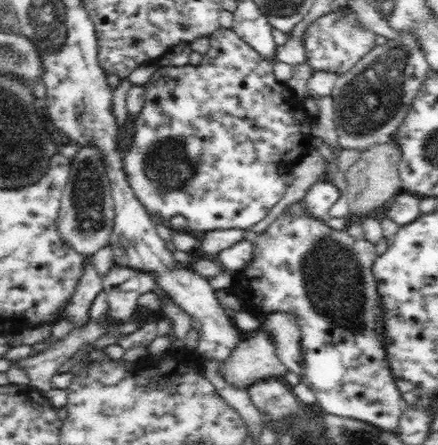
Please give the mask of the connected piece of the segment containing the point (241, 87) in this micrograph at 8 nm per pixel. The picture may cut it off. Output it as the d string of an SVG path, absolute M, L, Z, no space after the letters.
M219 27L216 32L208 36L210 41L209 51L203 55L202 62L198 65L188 64L186 66L159 67L143 86L147 91L145 106L134 121L134 140L130 148L124 152L121 162L124 165L124 172L128 185L132 187L134 195L146 208L146 211L154 218L155 222L170 221L175 216L183 216L187 221L190 230L196 232L208 232L208 230L226 230L234 228L248 230L254 224L258 224L266 218L268 212L284 198L286 194L286 174L288 168L302 158L300 152L294 152L294 146L308 144L310 138L310 119L304 108L303 98L298 98L296 92L292 91L286 84L276 81L273 71L274 62L262 58L249 44L246 44L232 29Z

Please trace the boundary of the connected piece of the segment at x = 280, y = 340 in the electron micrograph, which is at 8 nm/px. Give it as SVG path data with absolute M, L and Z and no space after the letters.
M272 312L260 329L271 336L276 355L284 363L287 370L301 374L304 368L300 327L295 316L289 312Z

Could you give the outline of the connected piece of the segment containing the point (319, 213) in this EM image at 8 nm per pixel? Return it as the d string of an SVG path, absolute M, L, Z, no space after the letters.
M326 179L316 182L300 202L303 202L305 210L311 216L326 221L330 218L330 210L338 204L338 198L340 198L338 187Z

